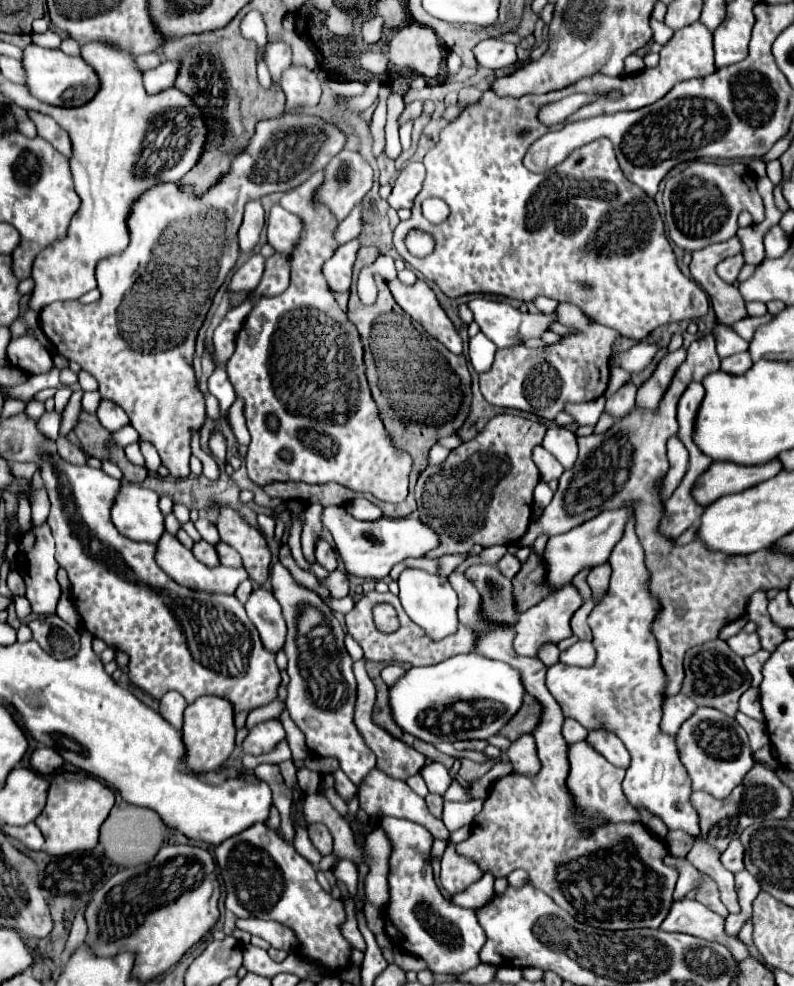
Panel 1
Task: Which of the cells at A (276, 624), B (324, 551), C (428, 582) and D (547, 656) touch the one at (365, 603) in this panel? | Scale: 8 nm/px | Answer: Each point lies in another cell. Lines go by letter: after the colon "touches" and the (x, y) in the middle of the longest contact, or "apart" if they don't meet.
A: apart
B: apart
C: touches (421, 627)
D: apart

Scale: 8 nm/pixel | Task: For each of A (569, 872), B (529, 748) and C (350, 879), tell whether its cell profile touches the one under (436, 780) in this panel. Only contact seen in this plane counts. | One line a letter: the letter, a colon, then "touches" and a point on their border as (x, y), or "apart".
A: apart
B: apart
C: apart

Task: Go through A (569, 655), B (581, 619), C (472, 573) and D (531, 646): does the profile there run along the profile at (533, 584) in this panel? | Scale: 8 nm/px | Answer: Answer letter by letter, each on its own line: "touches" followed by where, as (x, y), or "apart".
A: apart
B: apart
C: touches (513, 597)
D: touches (535, 604)

